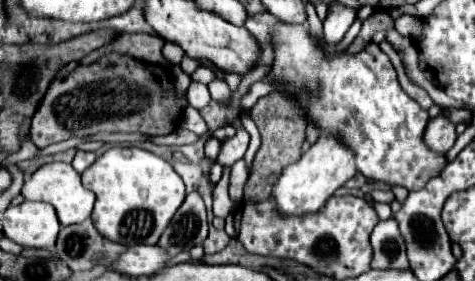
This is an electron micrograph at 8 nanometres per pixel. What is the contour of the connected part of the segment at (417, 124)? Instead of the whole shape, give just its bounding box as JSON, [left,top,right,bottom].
[269,23,445,191]

